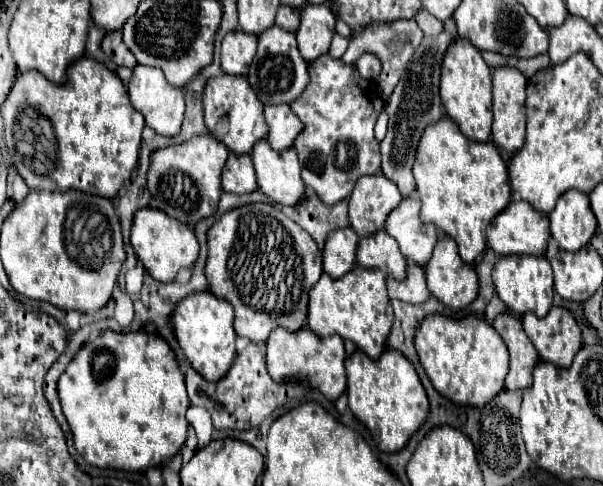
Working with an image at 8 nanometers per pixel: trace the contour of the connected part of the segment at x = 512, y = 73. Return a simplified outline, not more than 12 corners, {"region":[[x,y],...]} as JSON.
{"region":[[494,69],[492,141],[506,155],[524,145],[526,77]]}

